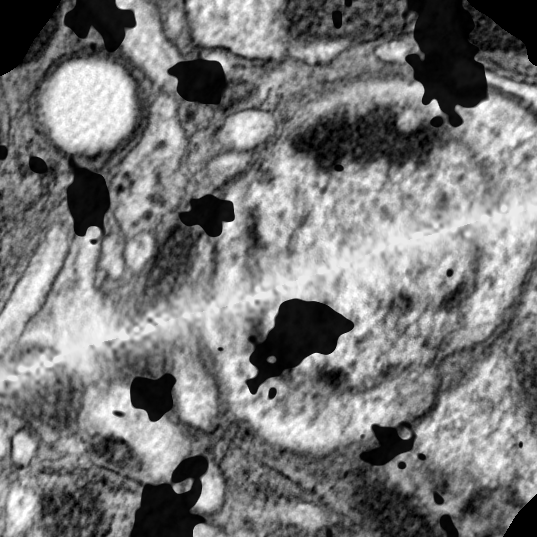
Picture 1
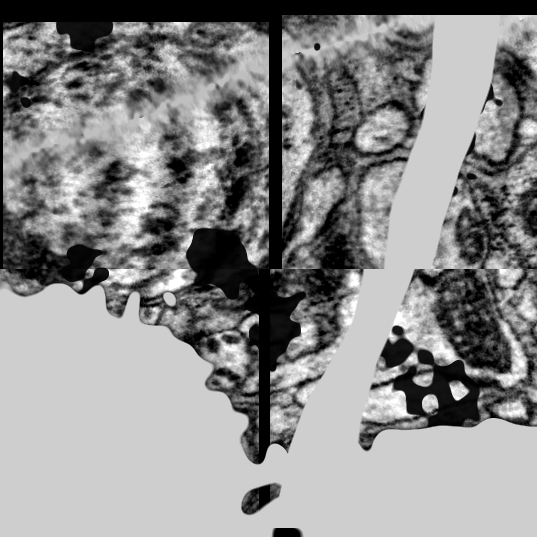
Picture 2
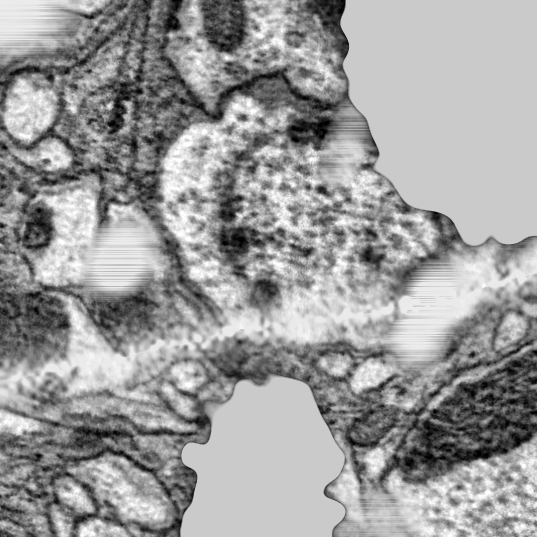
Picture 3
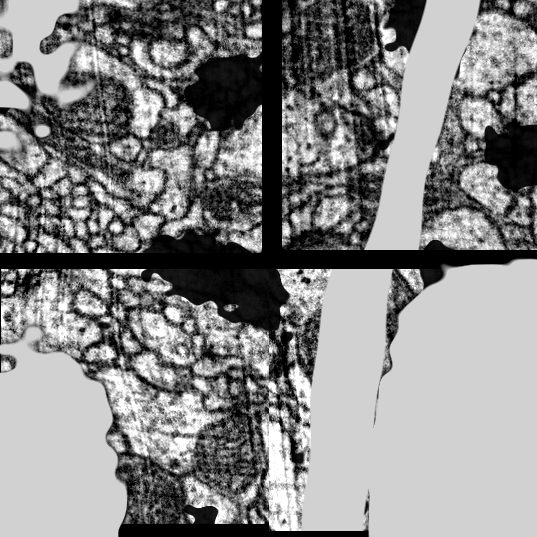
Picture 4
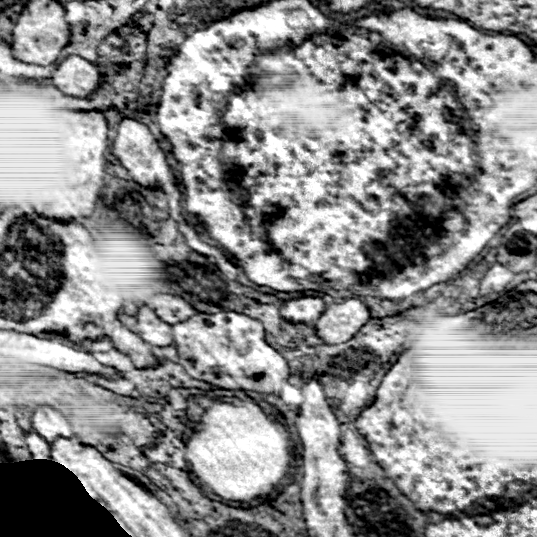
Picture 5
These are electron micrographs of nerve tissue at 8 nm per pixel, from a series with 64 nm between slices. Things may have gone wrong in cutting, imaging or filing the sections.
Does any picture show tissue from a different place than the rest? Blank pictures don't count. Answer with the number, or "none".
4

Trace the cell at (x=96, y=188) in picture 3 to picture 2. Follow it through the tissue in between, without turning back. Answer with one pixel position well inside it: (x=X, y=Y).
(x=450, y=246)

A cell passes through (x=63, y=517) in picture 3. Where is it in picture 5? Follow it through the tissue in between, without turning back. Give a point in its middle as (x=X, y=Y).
(x=40, y=452)

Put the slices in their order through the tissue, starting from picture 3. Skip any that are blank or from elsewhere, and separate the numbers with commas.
3, 5, 1, 2

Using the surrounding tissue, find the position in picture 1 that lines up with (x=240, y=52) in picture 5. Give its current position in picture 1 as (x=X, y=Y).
(x=342, y=401)

